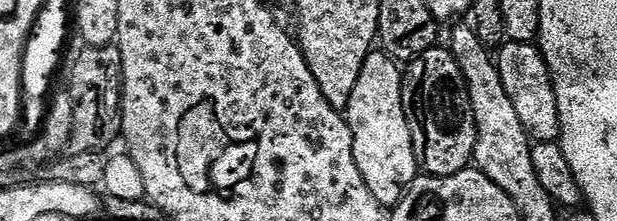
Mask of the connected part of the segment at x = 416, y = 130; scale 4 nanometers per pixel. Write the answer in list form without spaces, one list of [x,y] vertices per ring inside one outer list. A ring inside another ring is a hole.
[[[447,46],[431,47],[422,57],[407,64],[403,76],[404,92],[402,105],[406,113],[406,121],[410,125],[410,137],[414,141],[414,153],[421,172],[429,175],[453,175],[465,170],[473,162],[476,154],[478,129],[474,121],[474,105],[470,105],[470,89],[466,77],[462,77],[462,69],[452,56]]]

